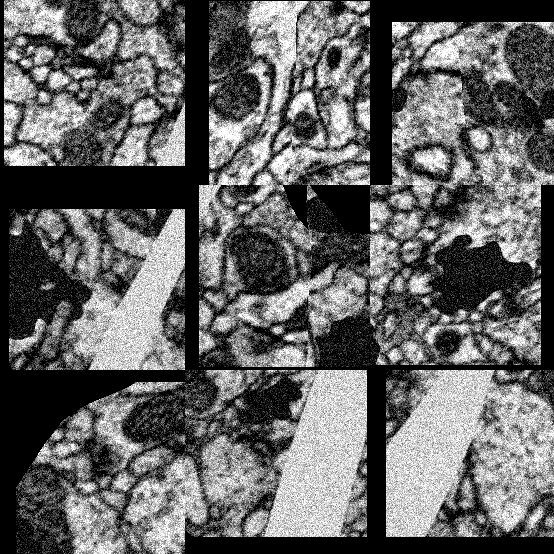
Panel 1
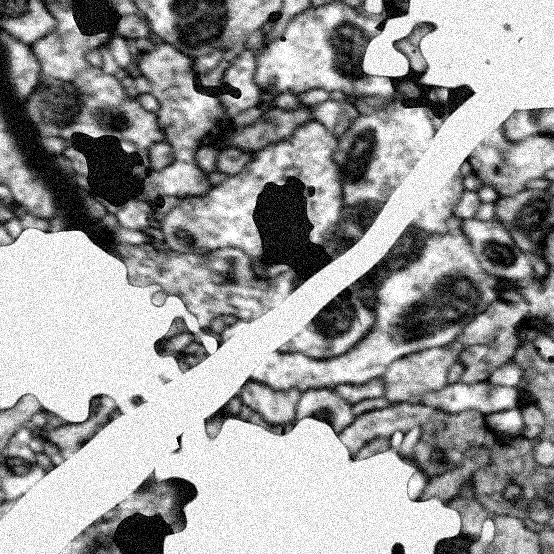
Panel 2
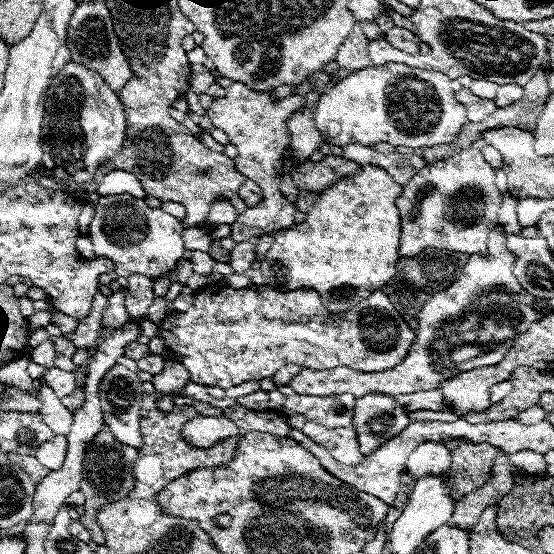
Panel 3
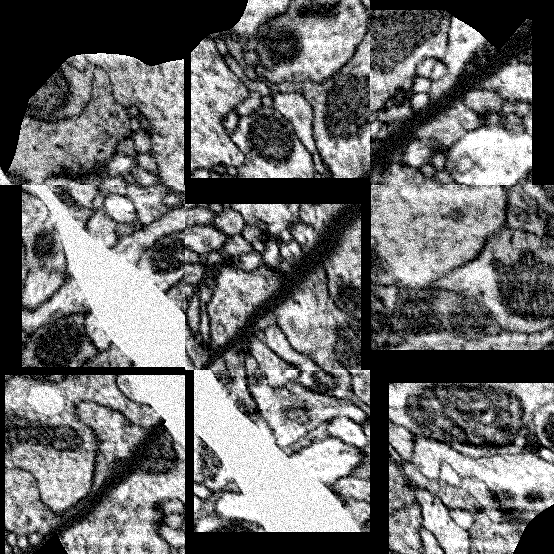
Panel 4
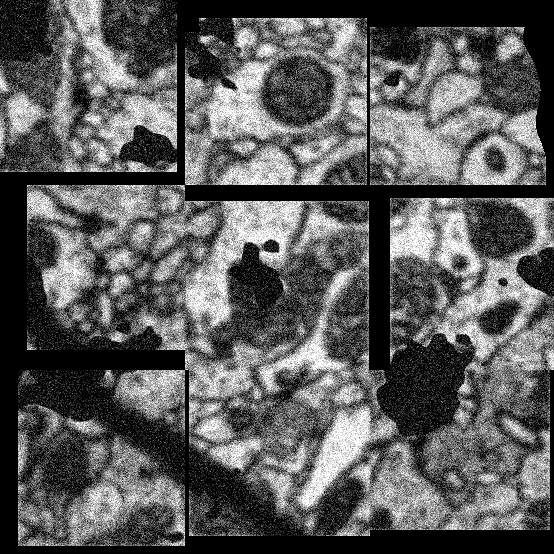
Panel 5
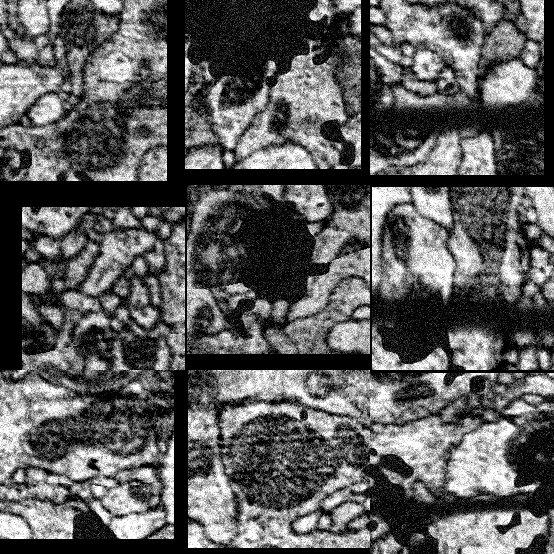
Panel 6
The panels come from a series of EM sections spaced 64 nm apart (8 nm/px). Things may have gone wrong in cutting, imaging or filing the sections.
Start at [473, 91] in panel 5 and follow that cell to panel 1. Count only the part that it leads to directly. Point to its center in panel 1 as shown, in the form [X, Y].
[140, 225]

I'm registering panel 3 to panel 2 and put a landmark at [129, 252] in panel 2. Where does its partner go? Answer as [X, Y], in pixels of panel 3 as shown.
[227, 297]

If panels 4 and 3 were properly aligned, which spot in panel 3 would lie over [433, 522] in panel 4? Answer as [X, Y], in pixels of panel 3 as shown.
[521, 440]

